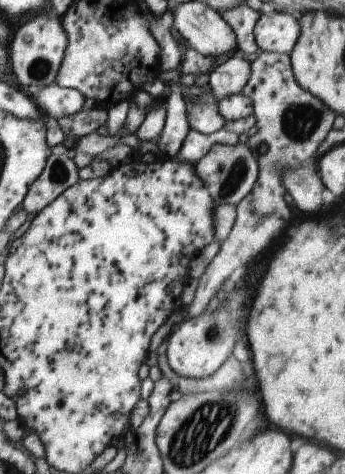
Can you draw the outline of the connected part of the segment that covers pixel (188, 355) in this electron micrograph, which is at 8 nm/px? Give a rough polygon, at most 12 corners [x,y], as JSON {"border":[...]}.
{"border":[[246,289],[228,307],[171,333],[167,361],[180,377],[207,378],[238,341]]}

